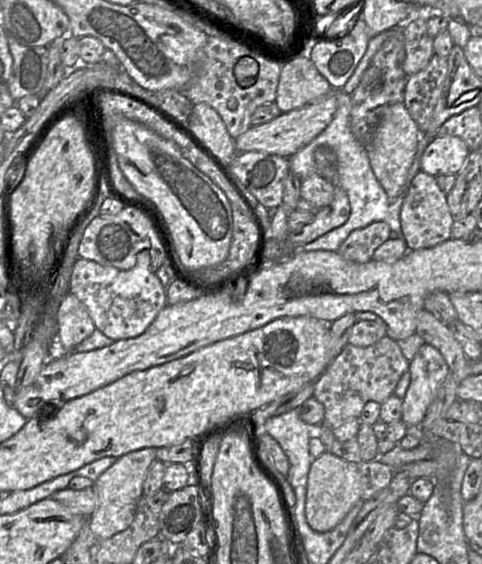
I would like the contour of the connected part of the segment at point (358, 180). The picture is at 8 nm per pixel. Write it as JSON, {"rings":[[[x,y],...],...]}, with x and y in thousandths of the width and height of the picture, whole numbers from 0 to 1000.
{"rings":[[[703,161],[703,188],[683,222],[645,252],[622,262],[610,275],[598,280],[600,300],[622,319],[658,307],[651,270],[666,259],[691,264],[699,275],[699,314],[703,328],[714,335],[726,362],[726,383],[720,392],[656,426],[629,434],[629,445],[697,445],[716,427],[722,417],[774,394],[795,392],[807,399],[811,408],[832,417],[830,374],[838,346],[809,351],[780,316],[761,277],[757,259],[730,236],[726,223],[726,168]]]}

